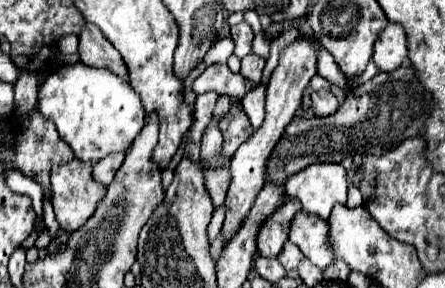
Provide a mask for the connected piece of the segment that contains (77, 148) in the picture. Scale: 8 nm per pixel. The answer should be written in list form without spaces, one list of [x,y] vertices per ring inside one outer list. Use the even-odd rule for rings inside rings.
[[[64,64],[38,88],[38,108],[56,124],[60,138],[82,162],[98,162],[114,152],[126,152],[146,124],[140,96],[128,82],[104,68]]]

